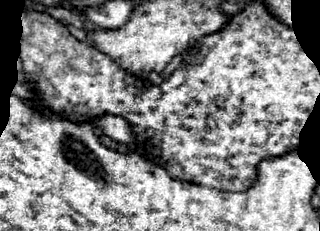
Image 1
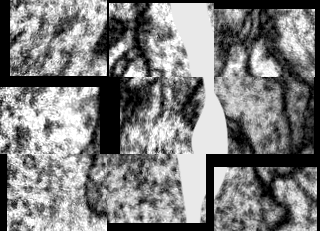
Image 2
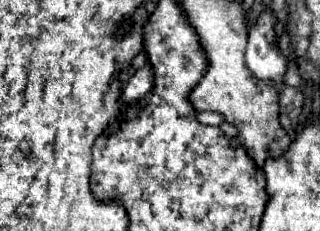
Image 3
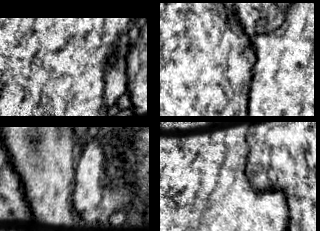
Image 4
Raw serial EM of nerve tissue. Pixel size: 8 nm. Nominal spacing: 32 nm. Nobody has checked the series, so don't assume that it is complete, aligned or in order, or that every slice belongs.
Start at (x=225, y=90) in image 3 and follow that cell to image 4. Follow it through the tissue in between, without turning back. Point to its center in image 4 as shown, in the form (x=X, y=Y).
(x=42, y=137)

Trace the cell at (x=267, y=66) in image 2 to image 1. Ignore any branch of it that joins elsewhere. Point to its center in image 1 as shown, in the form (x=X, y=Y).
(x=113, y=14)

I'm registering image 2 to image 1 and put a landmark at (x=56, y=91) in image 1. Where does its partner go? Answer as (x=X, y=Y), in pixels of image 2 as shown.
(x=163, y=15)

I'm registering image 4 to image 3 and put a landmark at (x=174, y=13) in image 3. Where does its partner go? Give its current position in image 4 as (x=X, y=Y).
(x=3, y=151)

